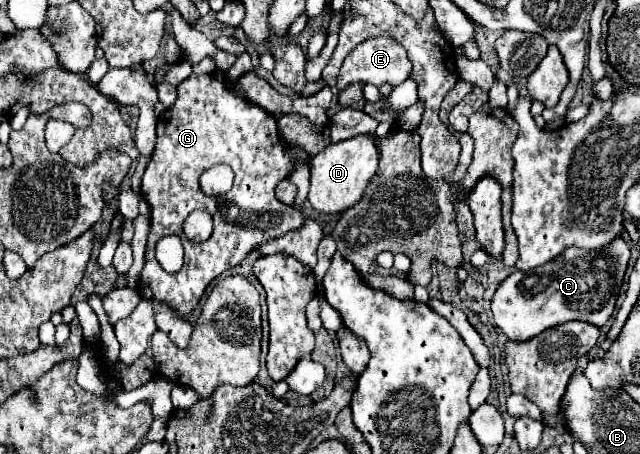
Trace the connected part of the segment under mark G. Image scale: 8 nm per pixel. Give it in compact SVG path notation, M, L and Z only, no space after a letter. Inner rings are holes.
M211 73L211 75L191 75L187 77L181 85L177 85L177 101L173 107L165 109L159 115L157 121L157 145L153 149L151 161L145 169L143 181L141 181L141 195L149 203L151 209L151 233L149 233L149 245L145 251L145 267L141 271L141 277L137 281L137 293L147 299L147 301L159 301L169 305L173 313L179 319L189 319L193 313L195 305L199 303L205 287L223 271L239 265L253 249L257 249L261 243L281 237L287 231L293 231L303 225L303 213L297 211L295 207L283 205L281 201L275 199L275 187L293 173L295 165L301 161L303 165L311 163L311 155L297 147L297 145L287 145L283 137L279 135L277 129L277 119L269 115L263 107L257 107L257 103L249 103L249 99L239 97L235 89L227 83L225 73ZM225 163L233 169L235 173L235 183L231 191L219 197L207 197L201 191L199 177L205 169ZM203 209L211 213L215 221L215 229L211 237L203 243L189 241L183 233L183 221L185 217L195 211ZM163 235L177 235L183 241L185 247L185 265L177 273L167 273L159 261L155 259L155 243Z

